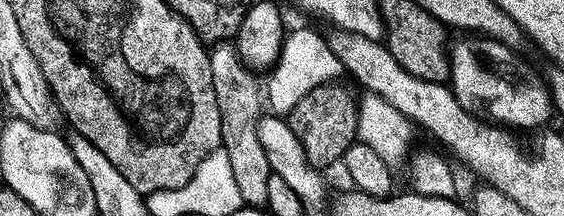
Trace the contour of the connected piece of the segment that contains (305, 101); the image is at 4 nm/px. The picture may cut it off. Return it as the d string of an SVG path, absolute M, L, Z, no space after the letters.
M326 84L315 87L287 113L291 132L301 142L303 152L312 166L326 168L342 157L346 147L357 138L357 108L355 94L345 86Z

